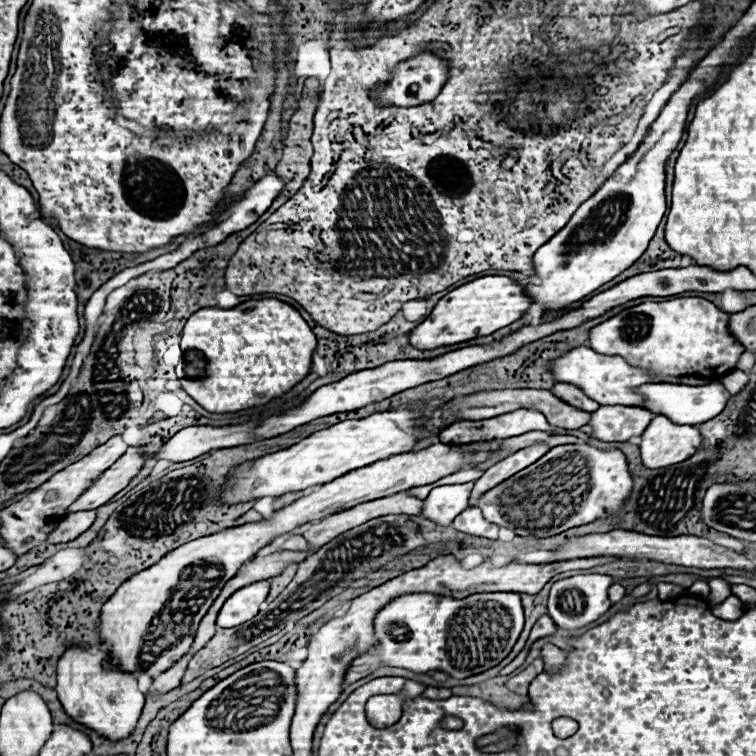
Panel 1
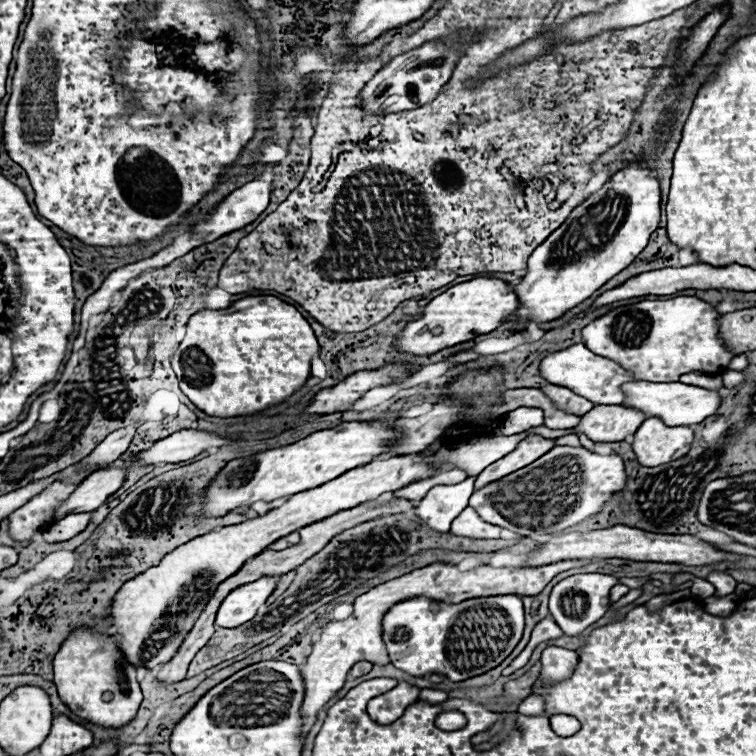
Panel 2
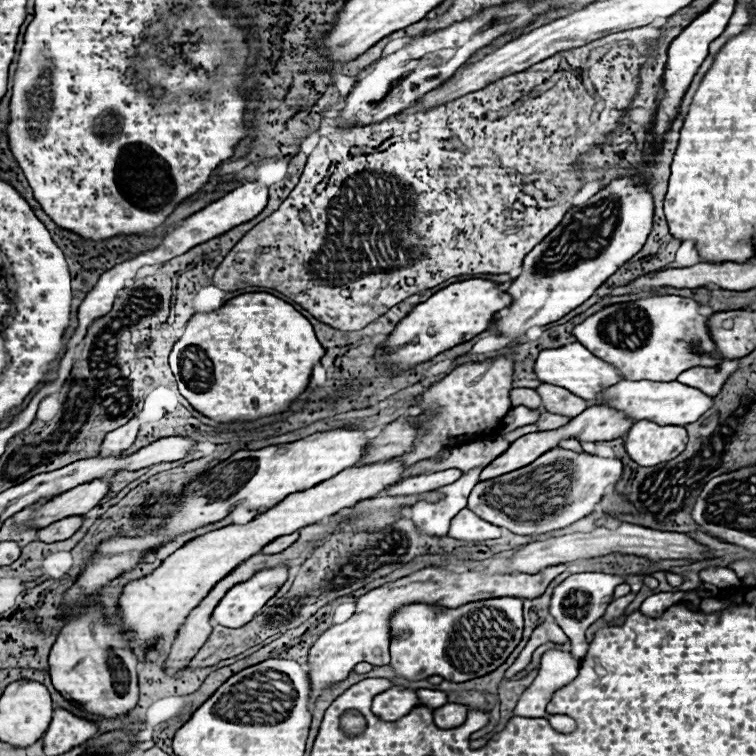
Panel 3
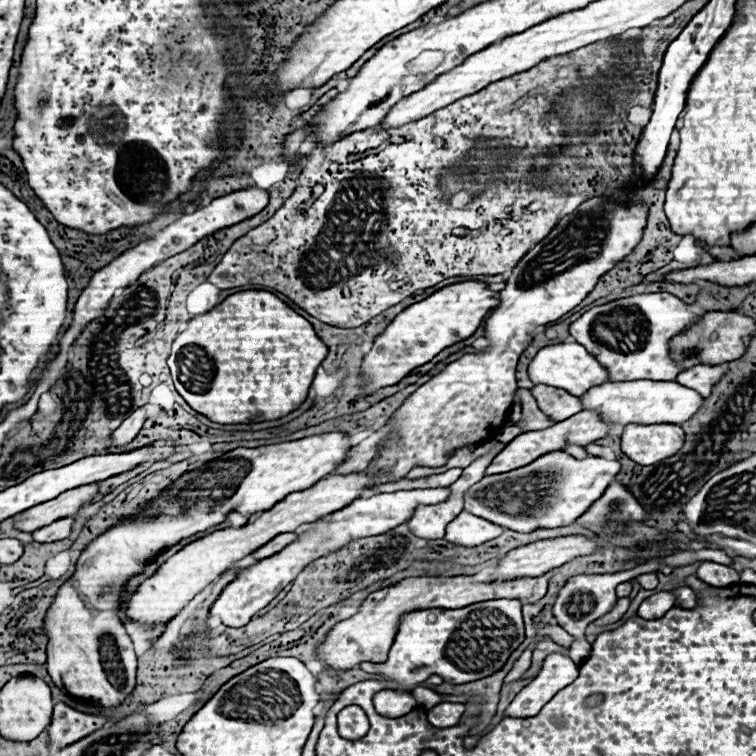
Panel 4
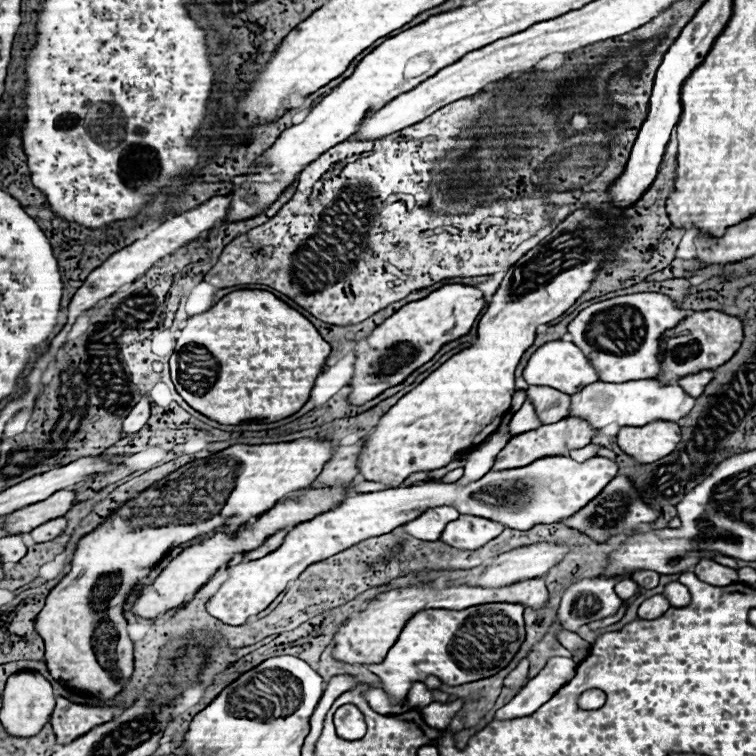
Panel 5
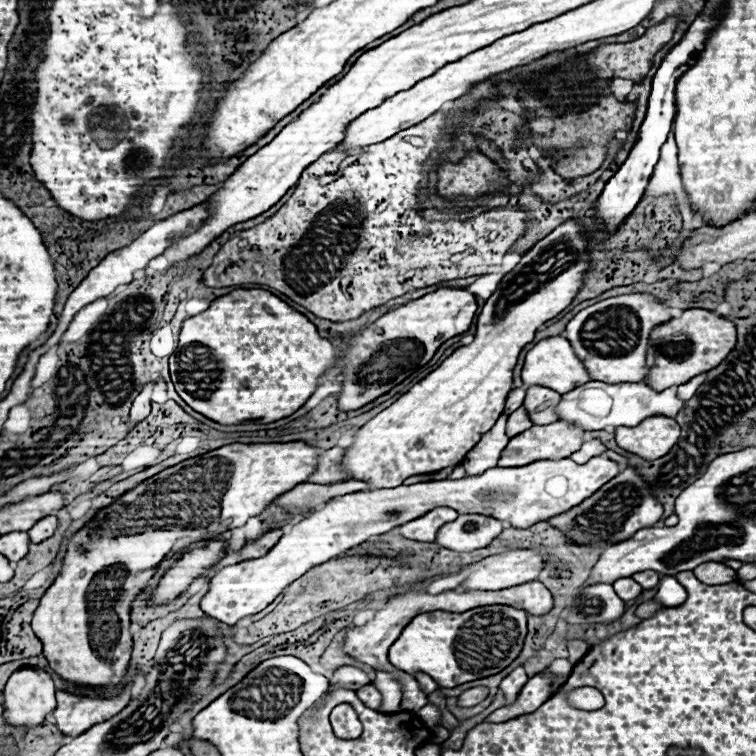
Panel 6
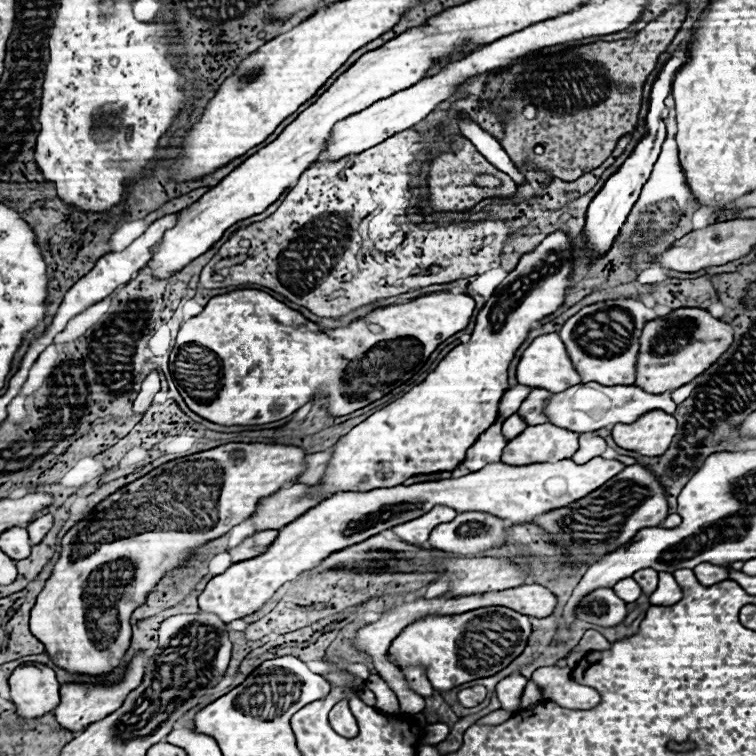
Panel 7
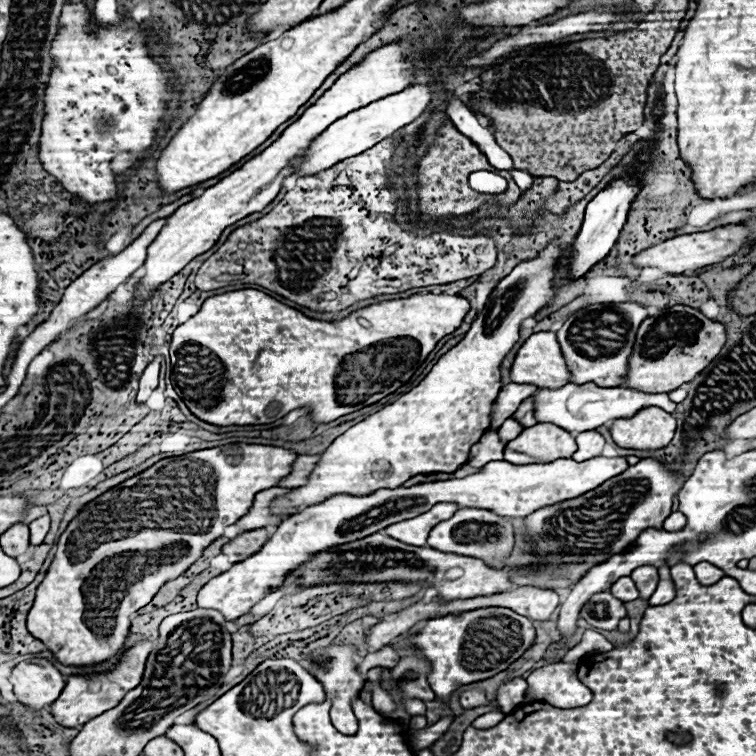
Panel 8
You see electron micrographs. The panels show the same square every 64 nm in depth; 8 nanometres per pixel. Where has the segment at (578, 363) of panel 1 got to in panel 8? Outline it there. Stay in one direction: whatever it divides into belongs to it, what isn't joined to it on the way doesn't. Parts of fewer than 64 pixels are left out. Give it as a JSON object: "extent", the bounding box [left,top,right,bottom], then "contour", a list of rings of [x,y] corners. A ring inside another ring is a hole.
{"extent":[510,332,570,388],"contour":[[[536,332],[518,350],[510,372],[516,384],[534,384],[538,388],[560,388],[570,382],[570,372],[554,332]]]}

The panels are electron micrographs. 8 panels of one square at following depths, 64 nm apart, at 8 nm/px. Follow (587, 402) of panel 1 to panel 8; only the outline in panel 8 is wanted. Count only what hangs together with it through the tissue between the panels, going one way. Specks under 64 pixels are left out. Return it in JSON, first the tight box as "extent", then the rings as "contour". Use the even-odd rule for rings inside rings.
{"extent":[512,394,538,428],"contour":[[[532,394],[526,402],[522,402],[522,404],[520,404],[520,408],[516,410],[516,414],[514,414],[512,418],[516,418],[524,428],[534,426],[534,424],[538,422],[538,420],[536,420],[536,416],[534,416],[534,394]]]}

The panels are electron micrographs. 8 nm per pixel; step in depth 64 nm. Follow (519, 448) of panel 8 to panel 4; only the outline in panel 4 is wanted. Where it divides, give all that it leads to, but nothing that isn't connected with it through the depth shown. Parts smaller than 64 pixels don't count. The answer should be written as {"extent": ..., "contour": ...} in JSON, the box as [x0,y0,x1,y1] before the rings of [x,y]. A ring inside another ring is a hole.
{"extent":[484,410,612,476],"contour":[[[582,410],[580,414],[574,414],[572,418],[568,420],[562,420],[558,422],[556,426],[550,426],[546,430],[534,430],[534,432],[524,432],[520,436],[516,436],[510,444],[506,444],[506,448],[492,460],[492,464],[486,468],[484,476],[492,476],[492,474],[504,474],[504,472],[510,472],[510,470],[516,470],[520,466],[528,466],[530,462],[534,462],[536,458],[548,454],[548,452],[556,452],[556,450],[562,450],[564,444],[578,444],[578,446],[586,446],[594,440],[600,440],[600,438],[606,438],[608,432],[610,432],[612,424],[604,422],[600,418],[598,412],[594,410]]]}

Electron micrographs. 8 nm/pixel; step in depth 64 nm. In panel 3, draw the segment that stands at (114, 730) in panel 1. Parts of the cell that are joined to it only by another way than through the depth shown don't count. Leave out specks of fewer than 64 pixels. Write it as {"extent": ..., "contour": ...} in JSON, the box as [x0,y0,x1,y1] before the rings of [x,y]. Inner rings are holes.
{"extent":[50,610,138,718],"contour":[[[100,610],[70,614],[66,626],[50,652],[50,676],[54,688],[66,698],[82,704],[82,710],[102,718],[118,718],[138,704],[138,658],[128,646],[124,632],[108,624]]]}

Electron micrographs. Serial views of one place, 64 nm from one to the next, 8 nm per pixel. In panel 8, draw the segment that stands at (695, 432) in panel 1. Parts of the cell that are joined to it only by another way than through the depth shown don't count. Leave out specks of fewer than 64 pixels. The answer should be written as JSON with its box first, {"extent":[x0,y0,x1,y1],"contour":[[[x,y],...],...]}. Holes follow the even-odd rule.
{"extent":[612,406,676,452],"contour":[[[656,406],[640,410],[630,420],[612,422],[612,438],[620,448],[654,452],[670,444],[676,430],[676,418]]]}

